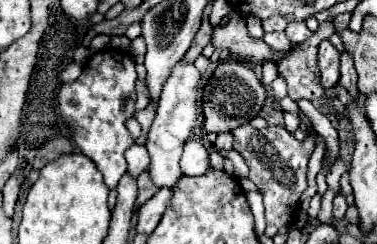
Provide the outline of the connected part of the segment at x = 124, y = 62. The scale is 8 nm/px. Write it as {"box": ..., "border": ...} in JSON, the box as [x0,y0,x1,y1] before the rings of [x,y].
{"box":[58,50,136,188],"border":[[[118,50],[94,54],[84,66],[80,78],[60,88],[58,102],[62,118],[70,120],[66,124],[72,128],[74,144],[98,166],[104,174],[106,186],[116,188],[120,178],[126,174],[124,152],[134,144],[134,138],[124,126],[136,110],[136,68],[132,56]]]}

